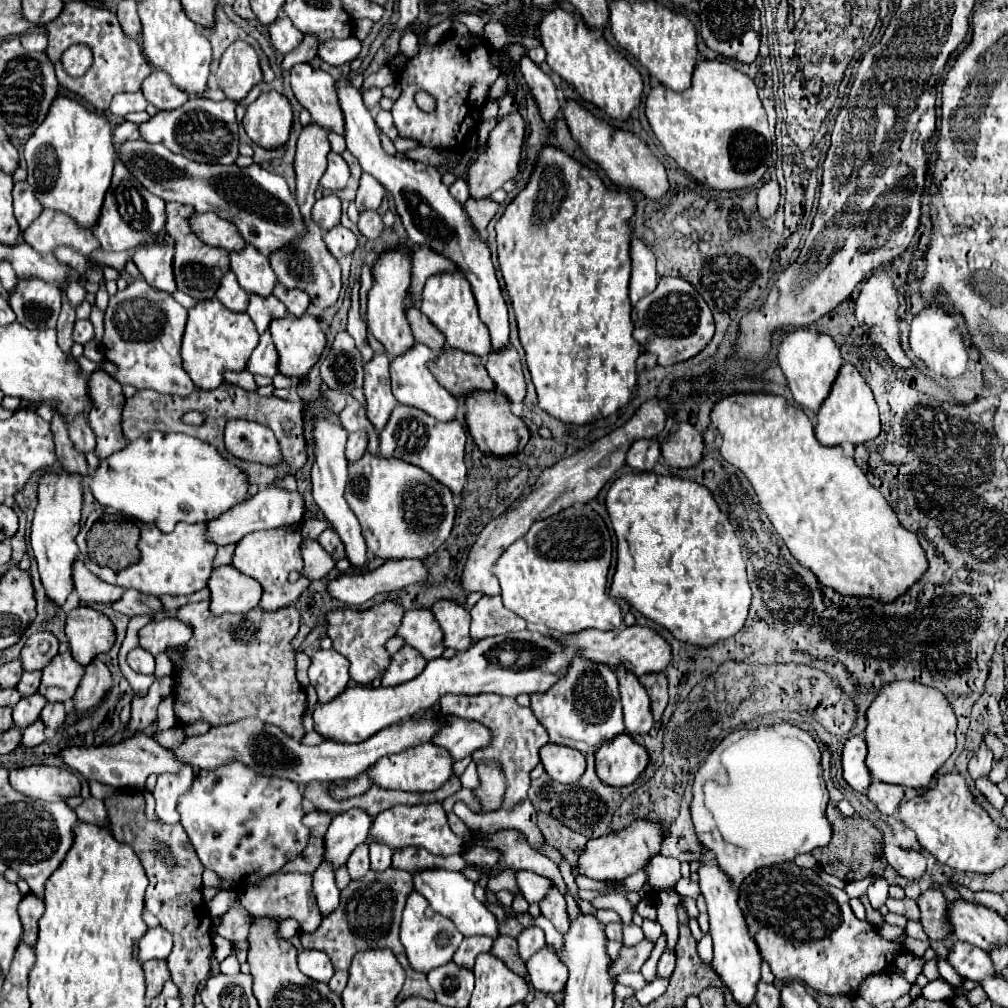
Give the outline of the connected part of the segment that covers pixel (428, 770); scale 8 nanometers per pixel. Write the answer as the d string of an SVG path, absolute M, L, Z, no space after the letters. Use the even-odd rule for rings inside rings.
M430 742L418 744L404 752L384 756L374 766L368 768L368 776L372 776L372 784L384 790L404 790L404 792L430 792L438 790L452 776L452 758L448 758L448 750L440 750Z

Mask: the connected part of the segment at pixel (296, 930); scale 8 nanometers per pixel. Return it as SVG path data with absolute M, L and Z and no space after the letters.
M291 918L285 919L283 921L283 928L285 930L278 931L279 935L286 940L289 940L291 937L295 935L299 935L300 933L300 925L298 924L298 922L296 922L296 920Z

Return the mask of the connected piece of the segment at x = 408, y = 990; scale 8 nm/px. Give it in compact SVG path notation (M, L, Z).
M388 868L384 872L368 870L368 874L360 880L352 880L342 892L340 892L340 906L322 918L322 924L314 934L300 934L300 942L304 948L310 950L322 950L330 956L336 970L348 970L352 956L360 950L376 950L376 948L388 948L394 952L402 968L406 970L406 984L400 992L400 1000L406 996L422 996L426 1000L434 1000L434 990L428 986L426 974L416 972L410 968L410 962L406 958L406 950L400 942L400 922L402 922L402 910L406 904L408 894L414 890L412 886L412 874L396 868Z

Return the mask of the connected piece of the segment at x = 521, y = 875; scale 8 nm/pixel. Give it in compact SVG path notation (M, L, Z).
M518 870L516 872L516 882L518 882L518 888L522 890L522 894L526 896L526 900L530 904L538 902L544 896L544 890L548 890L548 878L538 876L530 870Z

